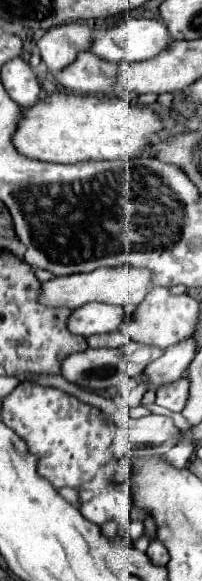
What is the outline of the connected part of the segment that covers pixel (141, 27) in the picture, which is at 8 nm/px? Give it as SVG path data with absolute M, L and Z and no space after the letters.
M128 19L120 25L110 27L108 31L100 33L92 41L92 53L100 59L112 61L112 63L138 63L144 59L152 59L160 55L160 51L168 49L172 45L172 37L168 35L168 29L160 19Z

